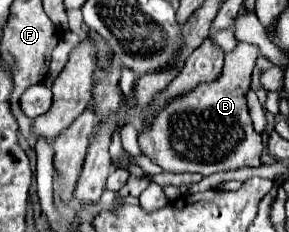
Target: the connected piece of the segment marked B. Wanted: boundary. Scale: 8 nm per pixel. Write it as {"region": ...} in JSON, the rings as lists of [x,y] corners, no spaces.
{"region":[[[238,43],[234,51],[226,53],[222,75],[214,83],[202,83],[202,85],[194,87],[192,91],[168,101],[154,115],[154,119],[146,123],[146,127],[138,135],[138,145],[140,145],[142,155],[150,157],[150,161],[160,165],[164,171],[170,171],[170,173],[190,171],[190,173],[202,173],[204,177],[212,175],[212,173],[240,169],[240,167],[258,167],[264,145],[262,145],[260,133],[256,133],[256,129],[252,125],[252,119],[250,119],[248,107],[246,107],[246,91],[250,91],[252,69],[254,69],[256,57],[258,57],[256,47],[252,47],[248,43]]]}

